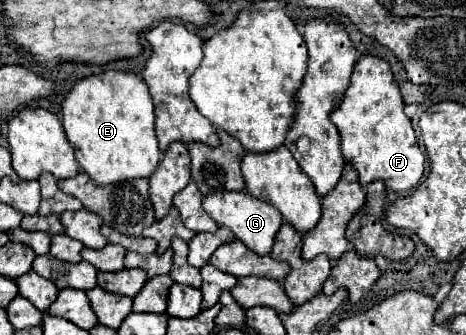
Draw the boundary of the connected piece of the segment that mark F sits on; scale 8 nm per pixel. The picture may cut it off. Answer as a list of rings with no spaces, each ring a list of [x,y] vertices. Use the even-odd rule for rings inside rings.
[[[363,56],[353,68],[351,86],[347,88],[341,106],[331,114],[331,120],[341,134],[341,152],[345,160],[355,166],[363,188],[373,180],[383,180],[391,190],[407,192],[423,178],[425,156],[403,106],[389,64],[375,56]]]

